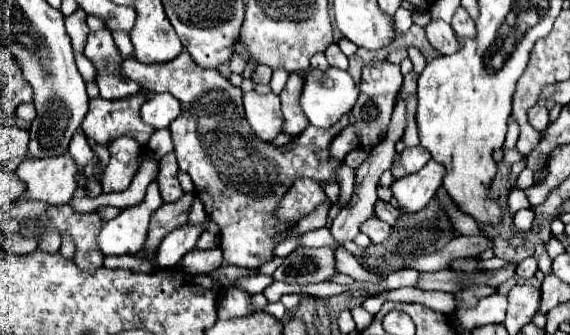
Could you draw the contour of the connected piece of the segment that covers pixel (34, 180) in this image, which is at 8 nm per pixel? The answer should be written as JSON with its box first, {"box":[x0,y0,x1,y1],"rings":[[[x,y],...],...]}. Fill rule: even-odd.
{"box":[17,153,81,205],"rings":[[[69,153],[59,155],[59,159],[25,159],[17,175],[27,183],[23,197],[41,199],[51,205],[65,205],[71,201],[75,189],[75,175],[81,175],[81,169]]]}

